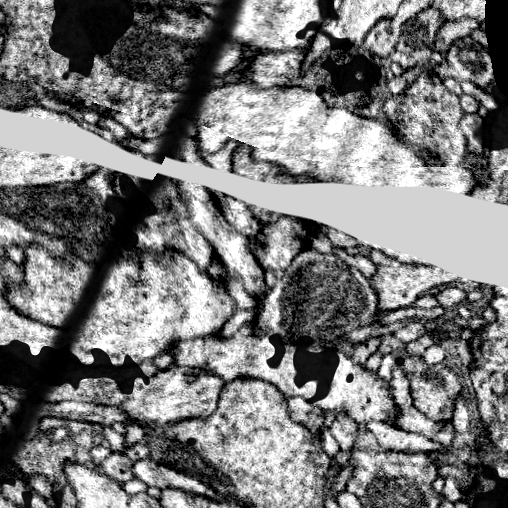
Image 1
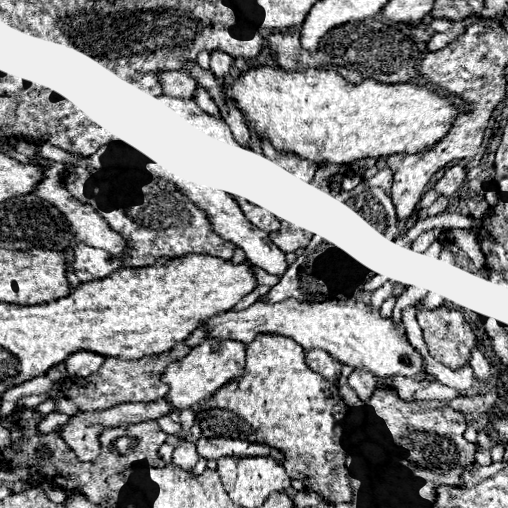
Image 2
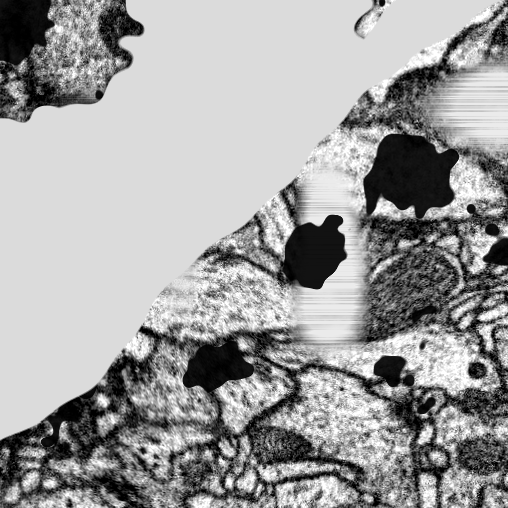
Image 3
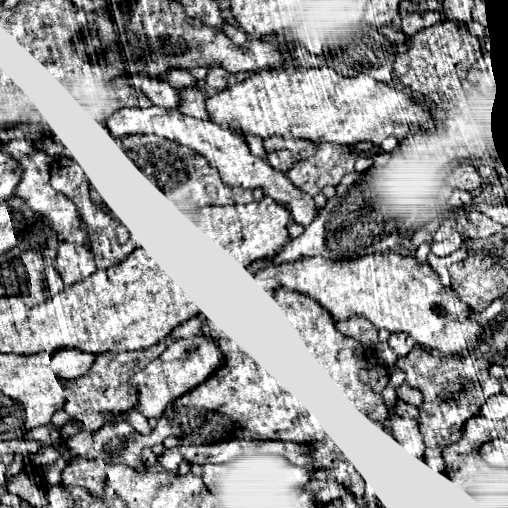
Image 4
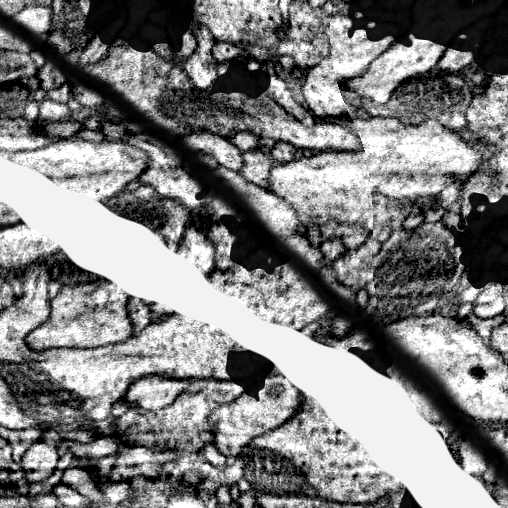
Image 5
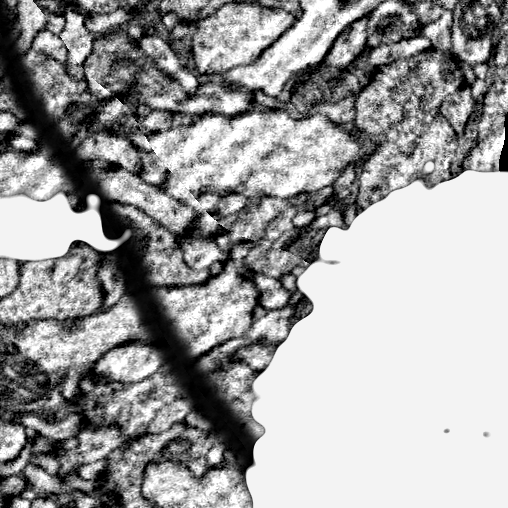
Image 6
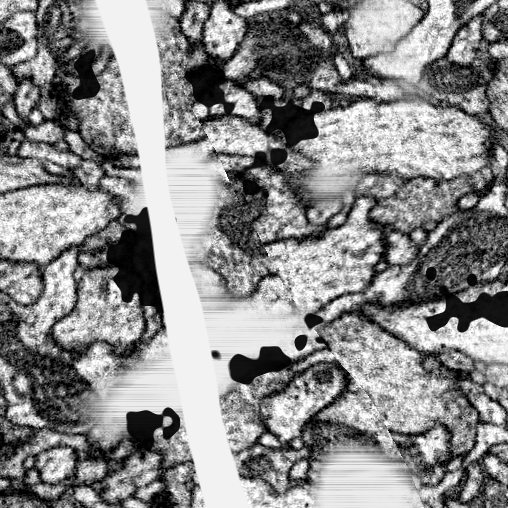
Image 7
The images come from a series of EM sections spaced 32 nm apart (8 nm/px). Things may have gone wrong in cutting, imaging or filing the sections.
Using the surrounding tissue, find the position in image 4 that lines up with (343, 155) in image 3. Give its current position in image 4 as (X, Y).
(293, 95)

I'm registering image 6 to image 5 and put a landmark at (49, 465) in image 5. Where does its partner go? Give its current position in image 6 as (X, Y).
(16, 447)

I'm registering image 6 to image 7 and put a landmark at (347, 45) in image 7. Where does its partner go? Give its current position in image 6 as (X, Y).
(194, 60)

